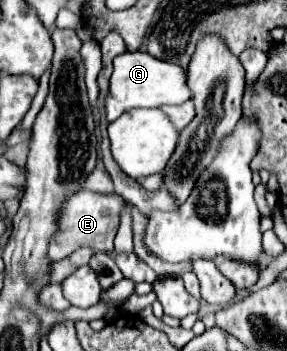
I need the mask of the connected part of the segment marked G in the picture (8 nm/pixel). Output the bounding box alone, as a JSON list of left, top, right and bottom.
[106,51,192,121]

